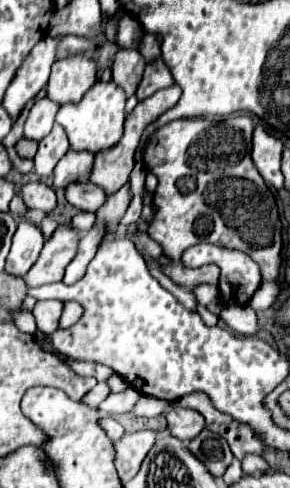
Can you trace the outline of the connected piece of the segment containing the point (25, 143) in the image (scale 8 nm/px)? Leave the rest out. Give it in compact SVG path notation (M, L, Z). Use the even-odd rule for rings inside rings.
M20 139L16 143L16 153L24 159L34 159L36 155L36 149L38 149L38 143L32 143L30 139Z

